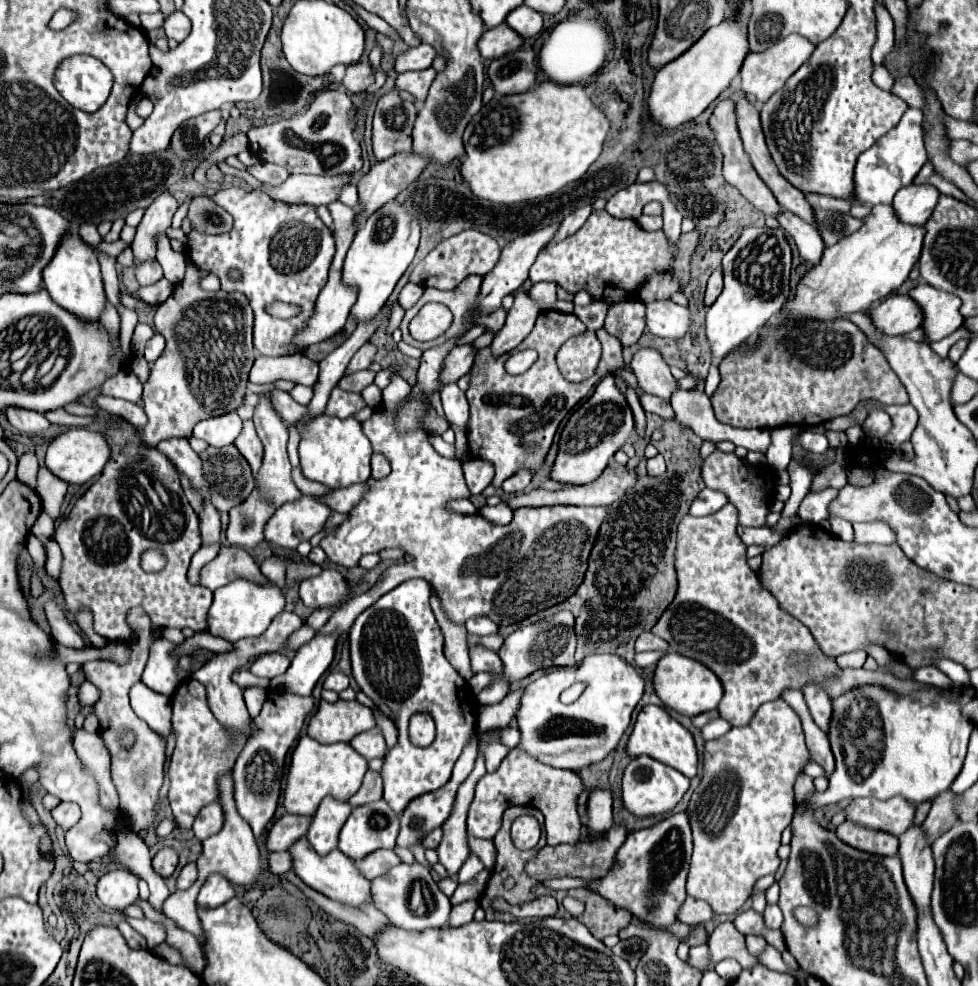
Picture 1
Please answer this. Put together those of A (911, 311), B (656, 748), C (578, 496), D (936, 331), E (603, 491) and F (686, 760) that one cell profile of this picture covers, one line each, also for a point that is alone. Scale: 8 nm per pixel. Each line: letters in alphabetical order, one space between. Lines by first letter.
A
B F
C E
D

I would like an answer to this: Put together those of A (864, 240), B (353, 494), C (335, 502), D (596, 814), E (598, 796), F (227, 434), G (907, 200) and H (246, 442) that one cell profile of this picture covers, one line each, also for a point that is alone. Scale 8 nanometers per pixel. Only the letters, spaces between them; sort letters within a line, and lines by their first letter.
A
B C
D E
F
G
H

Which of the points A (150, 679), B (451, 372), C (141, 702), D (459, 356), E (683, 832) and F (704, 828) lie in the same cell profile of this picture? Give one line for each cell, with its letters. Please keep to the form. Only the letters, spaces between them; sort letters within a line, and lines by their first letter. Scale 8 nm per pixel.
A
B D
C
E
F

